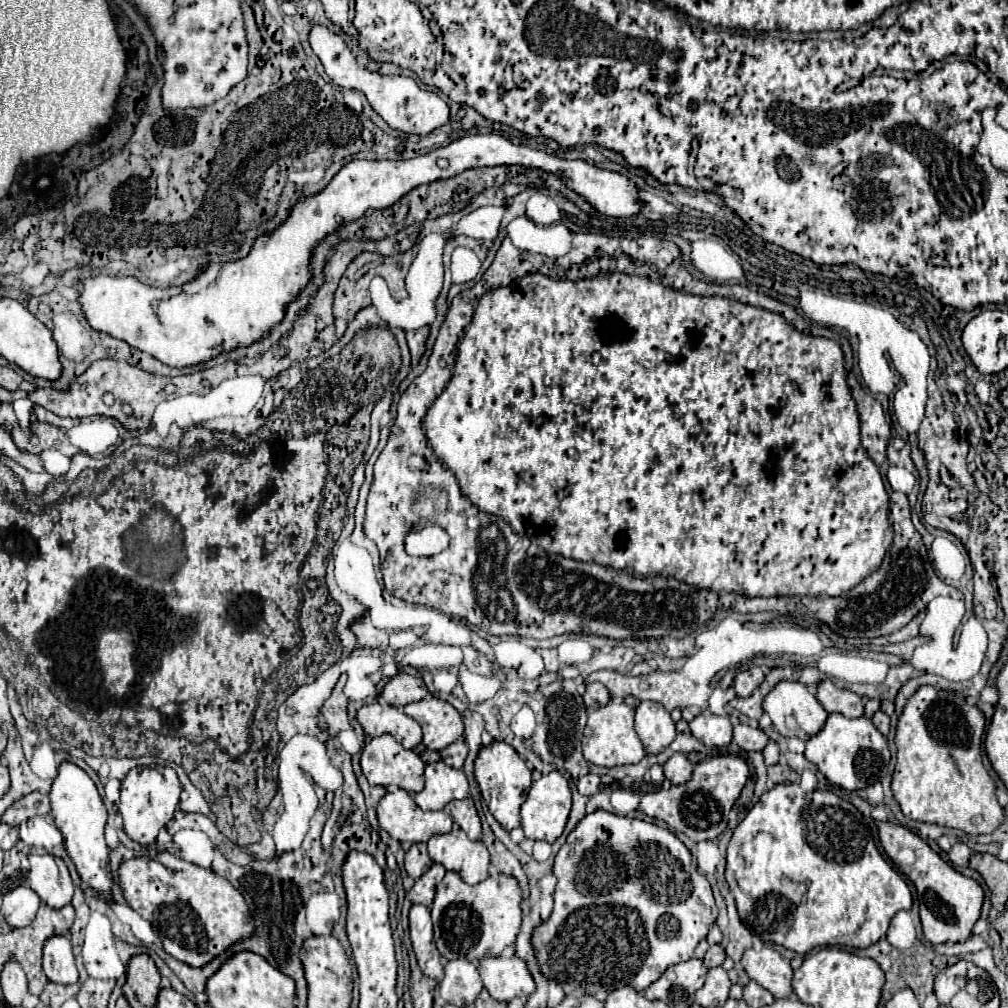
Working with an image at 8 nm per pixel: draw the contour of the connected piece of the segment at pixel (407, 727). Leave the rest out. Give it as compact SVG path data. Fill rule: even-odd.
M373 702L357 710L357 720L367 736L391 734L405 748L415 748L421 742L421 726L401 708L385 702Z

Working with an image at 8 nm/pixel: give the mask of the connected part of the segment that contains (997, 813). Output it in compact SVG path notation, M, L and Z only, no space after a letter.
M921 686L905 704L897 720L895 746L897 764L893 770L891 790L899 802L903 814L911 820L931 822L939 826L959 828L967 834L989 834L1003 822L1003 808L995 796L995 782L983 766L981 760L981 738L985 728L983 712L967 702L965 698L949 692L937 690L933 686Z

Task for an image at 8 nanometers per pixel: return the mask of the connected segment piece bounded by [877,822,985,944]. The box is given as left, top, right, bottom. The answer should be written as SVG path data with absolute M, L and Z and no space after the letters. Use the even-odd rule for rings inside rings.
M877 822L879 826L879 840L887 856L899 864L903 874L907 874L919 896L919 914L925 932L925 940L931 944L941 942L965 942L973 934L973 926L981 916L981 906L985 900L983 888L973 880L957 870L953 870L935 850L931 850L917 834L913 834L905 826L897 826L891 822ZM909 860L915 860L909 866Z

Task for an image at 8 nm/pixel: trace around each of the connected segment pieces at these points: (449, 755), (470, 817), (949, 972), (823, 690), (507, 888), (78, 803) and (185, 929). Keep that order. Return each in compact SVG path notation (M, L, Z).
M457 740L441 750L441 760L453 768L461 768L465 762L465 756L467 756L465 740Z
M463 798L463 800L453 800L447 804L449 814L453 816L453 820L461 826L461 830L471 838L471 840L481 840L481 820L477 816L475 804L471 798Z
M959 960L957 964L941 970L937 976L935 976L935 994L937 994L937 1000L941 1004L949 1004L949 1000L963 990L963 986L969 982L969 980L981 980L981 978L987 978L989 974L985 970L981 970L979 966L975 966L973 962L967 962L967 960Z
M829 678L821 680L817 686L817 700L825 708L825 712L839 712L847 718L863 716L863 700L851 690L837 688Z
M447 872L431 906L435 942L447 960L467 958L481 960L487 954L501 954L509 944L515 942L515 936L521 926L521 886L515 876L509 874L491 874L487 880L469 886L457 872Z
M63 762L57 778L53 780L49 798L51 798L51 816L63 834L67 854L75 862L75 868L77 868L83 884L87 884L87 888L95 894L95 898L99 898L103 902L113 900L109 848L107 848L105 836L103 836L103 828L107 822L107 810L103 806L103 800L95 788L93 780L75 764Z
M159 852L155 858L127 860L121 864L119 876L121 876L125 900L141 918L151 922L153 932L159 936L165 952L193 968L203 968L213 958L217 958L219 954L229 950L233 944L255 934L255 920L249 912L245 898L239 894L239 890L233 888L219 874L215 874L211 870L203 870L203 868L179 858L177 854Z

